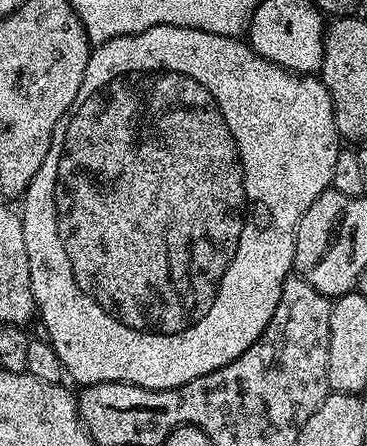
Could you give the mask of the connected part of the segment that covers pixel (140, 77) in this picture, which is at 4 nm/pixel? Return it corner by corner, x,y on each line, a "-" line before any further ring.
158,25
147,27
133,35
114,37
110,41
99,44
89,54
86,73
82,77
82,89
78,89
78,97
74,97
74,105
62,121
54,129
54,137
50,145
50,153
46,153
46,161
42,161
42,169
30,181
27,191
22,196
24,211
22,222
24,225
24,240
26,241
26,257
30,261
30,285
34,293
34,301
38,312
38,319
44,322
47,338
62,361
67,378
73,379
79,385
90,383
129,383
145,387
151,391
158,389
174,389
186,385
186,381
194,381
194,377
202,377
206,373
214,373
214,369
222,369
222,365
230,365
254,341
258,341
260,334
270,325
270,317
274,317
274,309
278,309
278,297
282,297
282,285
285,279
294,271
294,249
296,248
296,226
302,221
306,209
323,193
329,190
334,177
334,160
342,150
342,136
336,129
332,98
324,88
323,79
312,73
297,73
279,67
276,63
266,61
251,45
230,35
206,33
202,29
189,27
175,27
174,25

